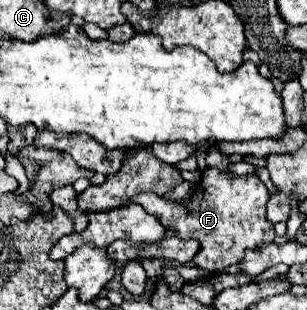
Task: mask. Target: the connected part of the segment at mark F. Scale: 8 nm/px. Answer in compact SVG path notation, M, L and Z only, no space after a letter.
M211 167L203 171L201 183L187 203L167 201L155 193L139 193L130 199L130 202L141 203L145 209L149 209L149 213L157 213L157 217L161 217L167 227L173 225L179 239L197 239L201 243L201 251L195 255L195 265L211 273L239 263L247 249L257 251L261 245L273 243L275 229L265 213L267 201L267 187L257 175L239 177Z

